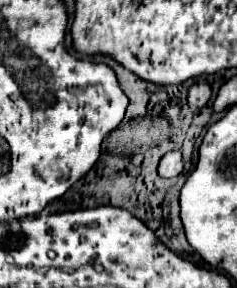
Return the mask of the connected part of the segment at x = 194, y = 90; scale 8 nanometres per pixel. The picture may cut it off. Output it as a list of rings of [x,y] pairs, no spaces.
[[[195,82],[189,88],[189,106],[191,108],[203,108],[211,98],[211,86],[207,82]]]

